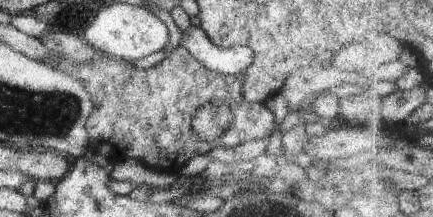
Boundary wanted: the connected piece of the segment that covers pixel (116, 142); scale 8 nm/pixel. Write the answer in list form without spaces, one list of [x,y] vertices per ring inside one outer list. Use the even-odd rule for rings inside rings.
[[[43,32],[36,41],[41,41],[49,51],[59,54],[39,63],[65,72],[65,75],[71,75],[85,84],[92,104],[89,117],[85,120],[85,131],[89,133],[87,149],[99,153],[113,166],[123,159],[134,159],[152,168],[178,172],[188,159],[205,154],[214,147],[231,147],[250,139],[269,137],[277,128],[273,113],[265,103],[251,103],[241,97],[244,71],[237,75],[209,71],[182,45],[155,65],[137,69],[129,61],[95,51],[71,33]],[[215,99],[227,103],[233,119],[221,137],[201,141],[191,131],[191,119],[201,105]]]

